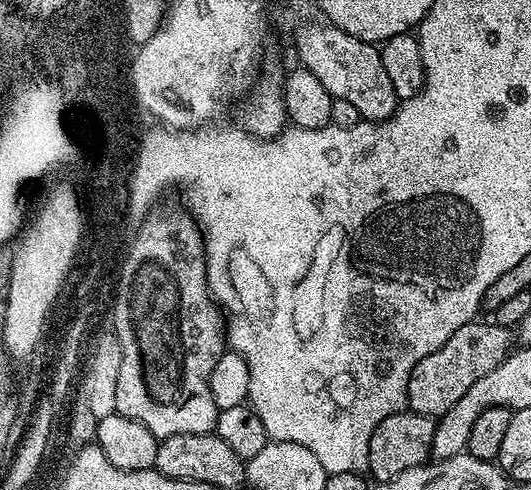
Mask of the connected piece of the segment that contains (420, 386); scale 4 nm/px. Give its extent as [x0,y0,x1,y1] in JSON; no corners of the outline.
[407,322,513,418]

